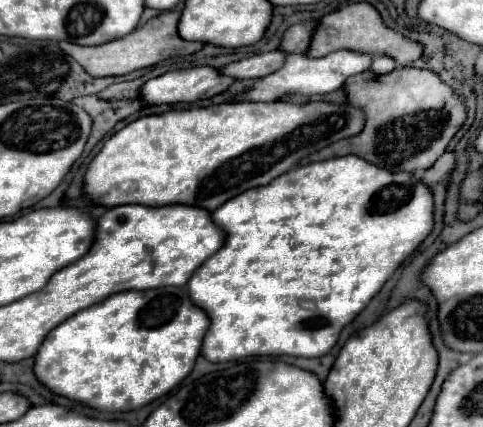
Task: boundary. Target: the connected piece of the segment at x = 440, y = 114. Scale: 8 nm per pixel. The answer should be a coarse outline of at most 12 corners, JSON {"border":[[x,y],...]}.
{"border":[[367,69],[349,103],[357,137],[309,161],[353,153],[389,171],[429,169],[467,119],[431,69]]}

